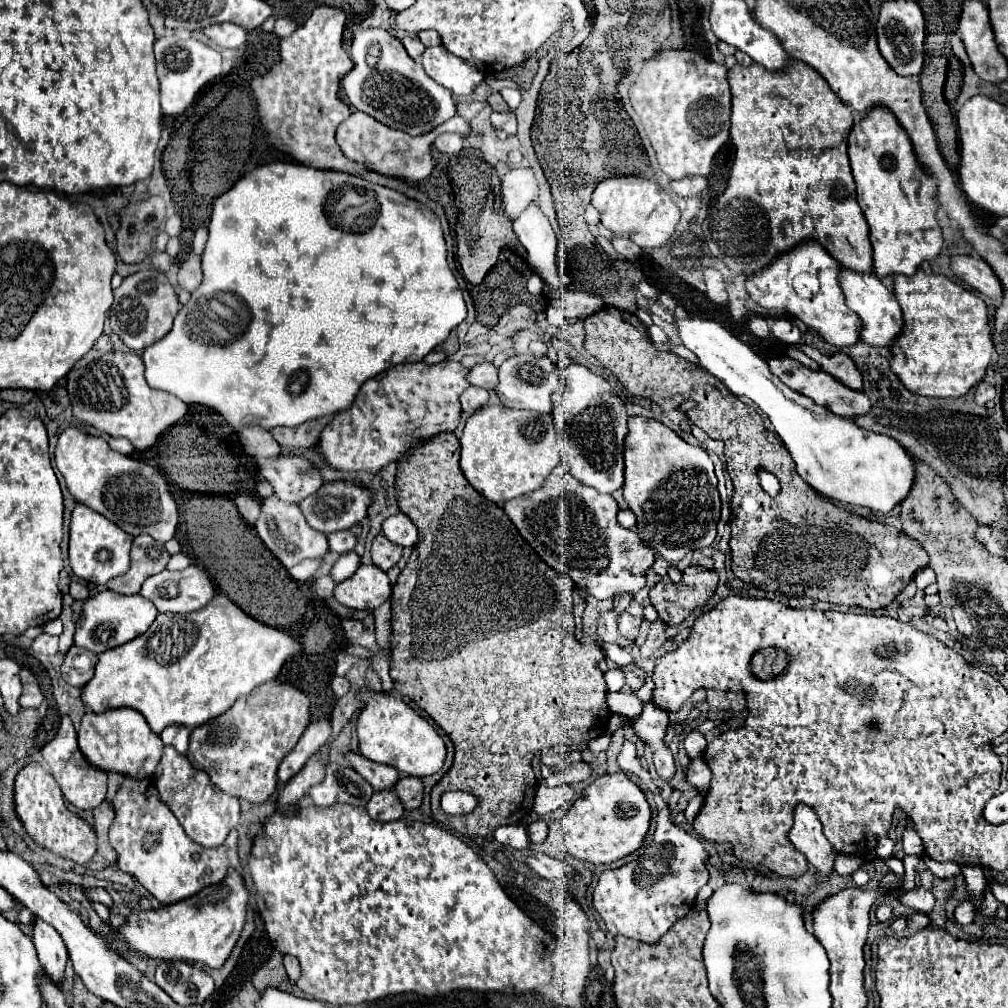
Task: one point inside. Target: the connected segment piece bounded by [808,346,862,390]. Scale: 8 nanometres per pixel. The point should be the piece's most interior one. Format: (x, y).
(840, 365)

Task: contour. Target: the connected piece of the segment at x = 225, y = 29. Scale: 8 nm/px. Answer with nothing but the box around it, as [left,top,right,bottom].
[202,24,246,48]

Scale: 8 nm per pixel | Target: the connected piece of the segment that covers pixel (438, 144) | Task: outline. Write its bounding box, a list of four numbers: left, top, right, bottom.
[432,134,464,154]

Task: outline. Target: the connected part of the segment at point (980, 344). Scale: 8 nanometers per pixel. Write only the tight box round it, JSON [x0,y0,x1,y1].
[890,270,994,398]

